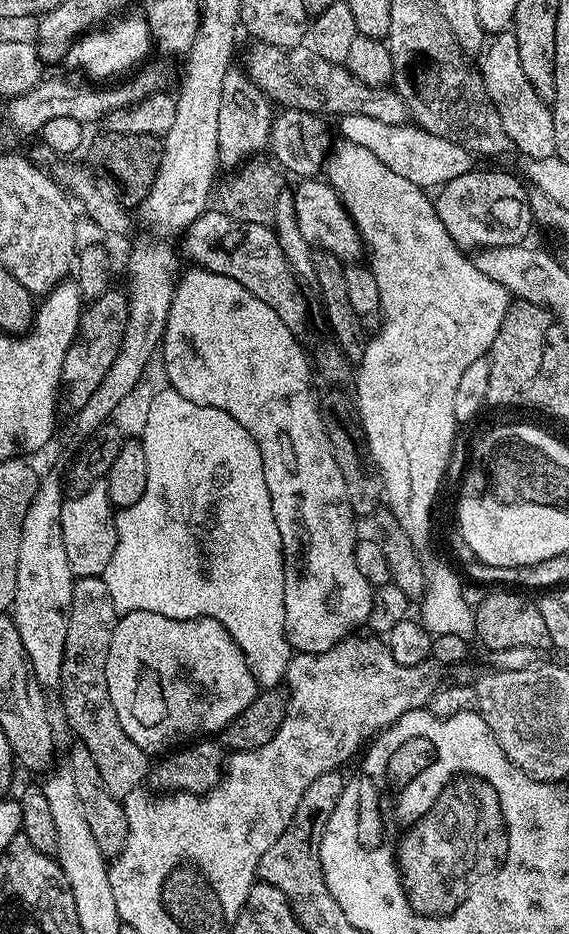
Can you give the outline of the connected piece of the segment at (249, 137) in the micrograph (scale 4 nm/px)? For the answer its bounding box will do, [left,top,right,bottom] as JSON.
[218,66,274,170]

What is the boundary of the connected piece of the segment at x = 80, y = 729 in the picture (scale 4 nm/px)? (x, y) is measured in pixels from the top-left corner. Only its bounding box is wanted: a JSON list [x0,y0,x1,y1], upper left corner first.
[58,576,150,798]

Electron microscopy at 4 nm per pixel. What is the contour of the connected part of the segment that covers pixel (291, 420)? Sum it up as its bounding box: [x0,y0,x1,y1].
[162,266,374,652]

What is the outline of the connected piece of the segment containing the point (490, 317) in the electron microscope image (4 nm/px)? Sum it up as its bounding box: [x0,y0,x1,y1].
[326,142,510,554]

